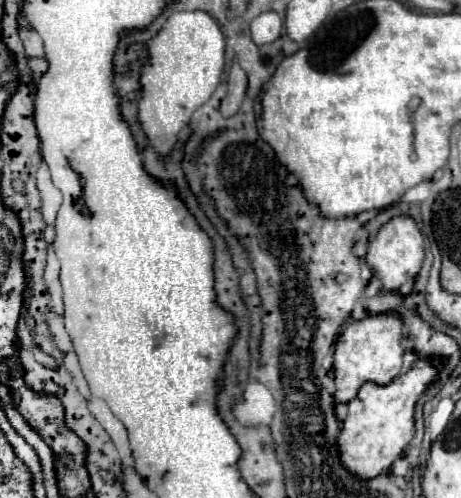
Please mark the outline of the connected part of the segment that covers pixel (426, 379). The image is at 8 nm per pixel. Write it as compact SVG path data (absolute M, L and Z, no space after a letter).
M416 359L408 373L398 377L388 385L364 383L358 395L348 403L348 415L342 423L342 431L336 441L340 463L354 473L354 477L362 477L362 481L370 481L370 477L378 477L390 469L390 465L402 455L404 447L414 437L414 405L422 391L436 379L436 369L424 361Z

